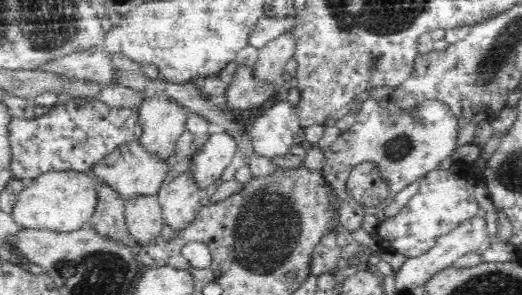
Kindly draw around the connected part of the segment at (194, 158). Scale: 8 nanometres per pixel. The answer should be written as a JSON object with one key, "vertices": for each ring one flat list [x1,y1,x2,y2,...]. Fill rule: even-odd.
{"vertices":[[227,132,212,133,201,150,191,156,192,171,200,188,206,188,222,178,226,168,234,162,238,143]]}

